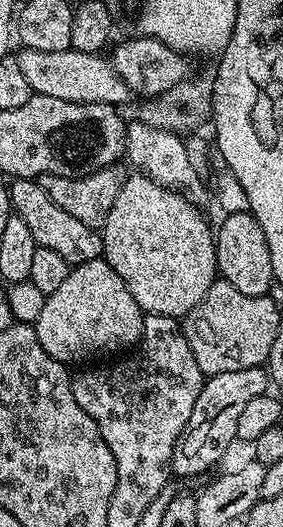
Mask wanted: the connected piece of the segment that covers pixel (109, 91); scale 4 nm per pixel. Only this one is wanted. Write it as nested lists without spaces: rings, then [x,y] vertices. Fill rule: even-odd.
[[[22,46],[19,51],[16,57],[20,64],[20,73],[27,78],[28,88],[33,93],[56,96],[56,100],[68,100],[76,104],[108,104],[117,107],[132,98],[128,84],[124,84],[124,80],[116,76],[113,63],[102,54],[72,49],[40,52],[27,46]]]

